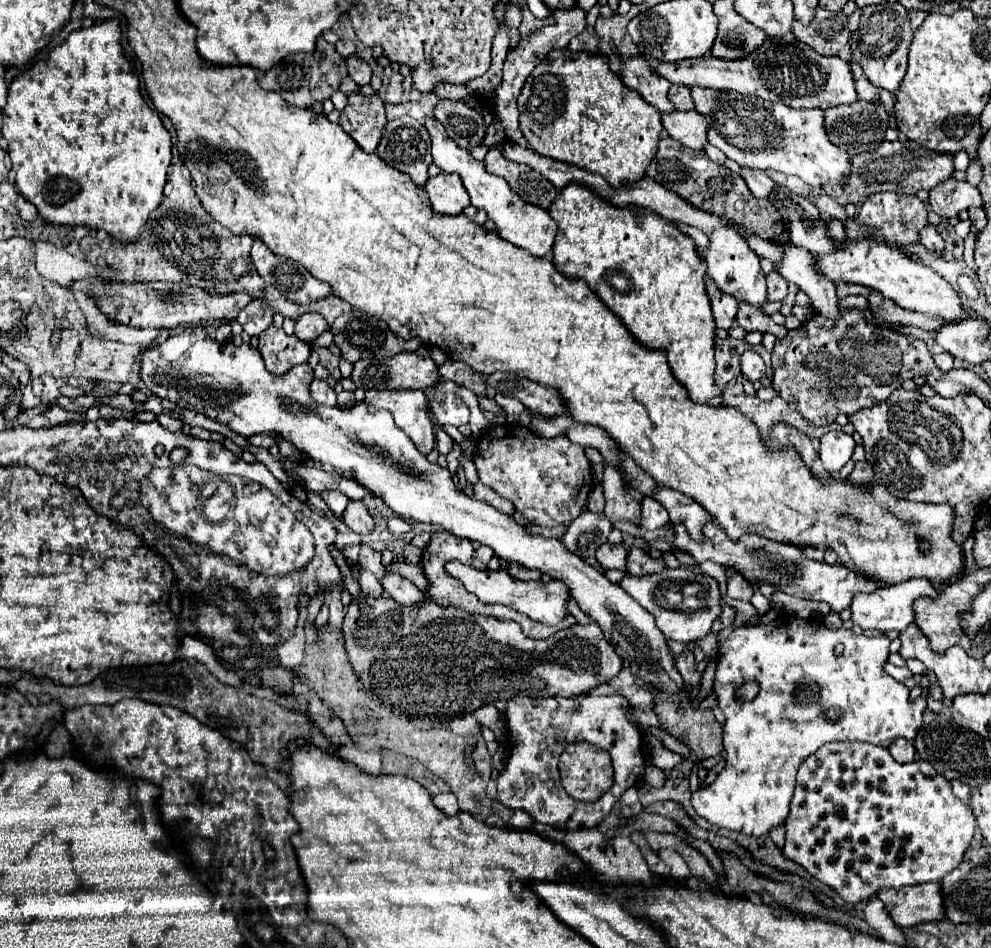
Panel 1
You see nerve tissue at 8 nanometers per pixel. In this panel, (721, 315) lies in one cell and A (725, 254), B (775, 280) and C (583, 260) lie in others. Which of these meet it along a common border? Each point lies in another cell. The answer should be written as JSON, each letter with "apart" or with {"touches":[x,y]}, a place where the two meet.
{"A":{"touches":[722,291]},"B":"apart","C":{"touches":[710,305]}}

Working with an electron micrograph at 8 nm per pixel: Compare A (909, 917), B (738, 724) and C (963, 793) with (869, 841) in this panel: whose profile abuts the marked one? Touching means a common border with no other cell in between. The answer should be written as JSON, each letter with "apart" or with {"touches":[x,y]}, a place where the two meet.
{"A":{"touches":[908,885]},"B":{"touches":[813,753]},"C":{"touches":[955,796]}}

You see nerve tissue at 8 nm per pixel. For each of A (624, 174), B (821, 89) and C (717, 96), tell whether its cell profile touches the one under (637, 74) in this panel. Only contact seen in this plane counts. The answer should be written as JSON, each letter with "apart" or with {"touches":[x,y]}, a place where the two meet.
{"A":{"touches":[636,92]},"B":{"touches":[660,77]},"C":"apart"}

